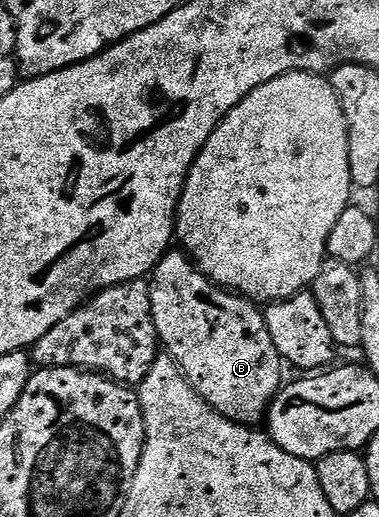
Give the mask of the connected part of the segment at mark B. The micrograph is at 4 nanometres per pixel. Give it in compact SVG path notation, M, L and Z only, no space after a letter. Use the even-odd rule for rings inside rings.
M172 248L163 255L163 259L155 266L149 275L151 288L151 303L153 304L153 324L159 333L159 341L162 349L171 355L172 360L179 366L179 371L187 377L187 383L203 397L203 401L219 414L224 414L231 422L237 422L240 426L258 427L266 419L267 410L271 402L278 396L284 385L283 370L285 363L282 356L277 352L273 344L273 336L269 336L266 313L252 299L245 298L229 290L224 290L217 282L212 282L182 249Z

